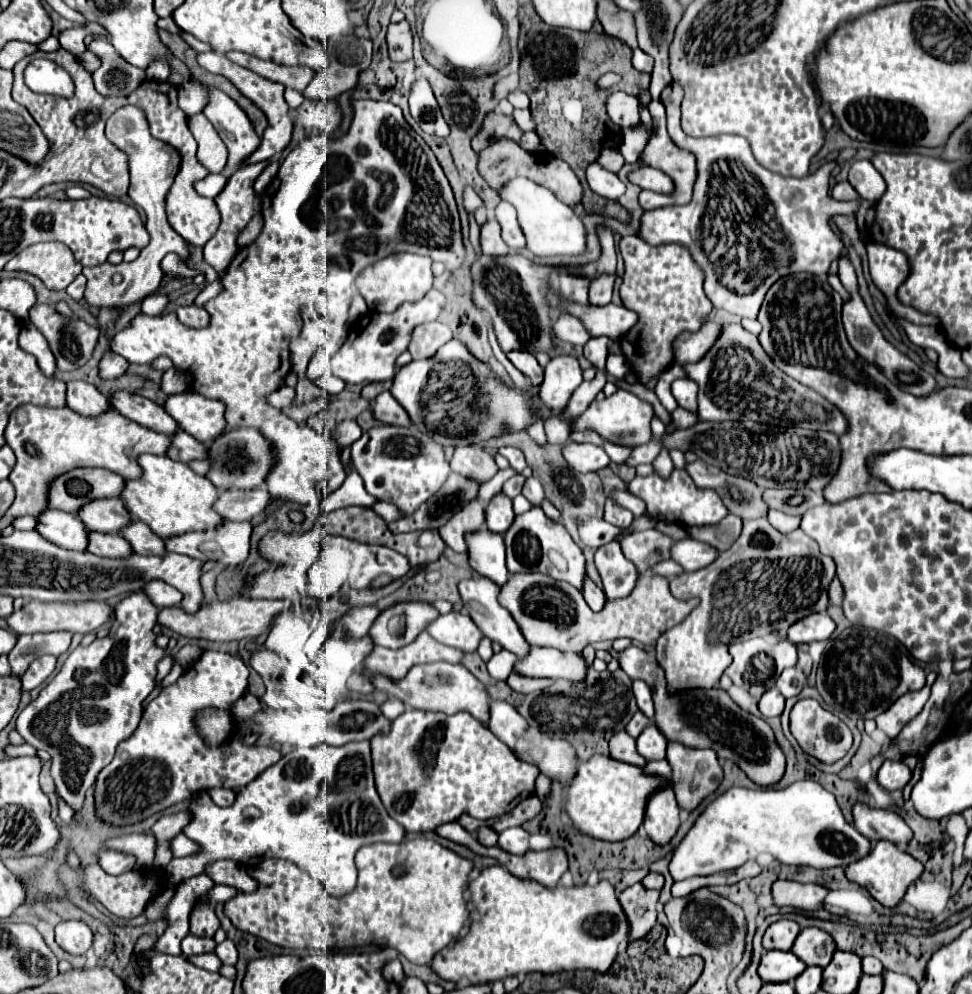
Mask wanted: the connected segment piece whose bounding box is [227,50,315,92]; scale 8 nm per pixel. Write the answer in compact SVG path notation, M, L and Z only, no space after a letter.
M227 52L227 58L265 76L267 80L275 80L275 82L281 82L283 86L289 86L289 88L295 88L299 92L303 92L307 88L307 84L313 80L315 72L311 68L305 68L305 66L281 66L281 64L275 64L271 60L261 60L253 54L247 54L247 52Z

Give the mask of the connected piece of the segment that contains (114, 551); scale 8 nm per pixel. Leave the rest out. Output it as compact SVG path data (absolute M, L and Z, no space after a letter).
M89 532L89 548L87 552L107 558L125 558L133 550L129 542L119 534L103 534L103 532Z

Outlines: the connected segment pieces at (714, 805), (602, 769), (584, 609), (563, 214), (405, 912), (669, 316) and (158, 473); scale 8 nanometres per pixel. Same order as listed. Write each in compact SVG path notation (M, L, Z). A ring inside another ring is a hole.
M811 780L795 782L783 790L775 788L729 788L715 798L697 818L689 834L673 852L669 874L673 880L691 876L709 876L723 870L735 870L747 860L769 852L781 864L811 868L847 868L869 854L871 842L849 824L831 792Z
M593 756L579 764L577 776L567 788L565 812L579 832L597 840L619 842L631 838L641 826L645 800L649 800L649 792L653 792L653 788L661 788L661 780L657 780L657 776L645 776L641 768L617 762L609 756Z
M519 572L511 574L509 584L501 586L499 604L505 606L515 622L519 624L525 640L531 646L551 646L561 652L583 652L587 644L615 640L627 636L645 646L655 644L657 638L673 628L699 604L697 598L679 600L669 592L669 580L663 576L653 576L651 572L639 576L633 592L619 600L607 600L601 612L593 612L579 588L553 580L551 576L539 572Z
M513 178L499 188L501 200L509 202L517 210L517 220L521 232L525 232L527 248L537 256L555 256L555 254L581 254L585 250L585 228L579 216L573 210L555 198L547 188L531 182L529 178Z
M415 838L415 840L405 840L401 844L381 842L381 844L361 846L355 854L355 864L359 870L355 890L343 898L333 898L327 892L323 892L321 884L313 884L313 880L305 872L301 872L295 864L287 860L263 860L257 868L249 870L249 876L259 882L259 892L237 894L231 900L227 900L223 908L225 916L233 922L237 930L263 938L279 948L291 948L296 953L300 950L304 956L312 952L331 952L333 948L357 948L357 946L377 944L395 948L413 964L429 964L439 950L457 940L461 926L469 918L467 900L463 892L467 888L467 874L473 870L471 860L457 856L455 852L443 848L433 840Z
M636 235L623 236L619 242L619 250L624 260L625 274L623 284L619 288L621 302L627 310L633 310L637 314L637 340L635 340L635 354L637 358L629 358L629 366L637 374L641 384L651 382L657 378L663 370L667 370L673 364L673 342L681 332L697 332L711 312L711 302L703 292L703 280L705 274L701 268L691 260L691 254L681 244L661 244L661 246L649 246Z
M141 454L139 466L143 474L135 480L125 480L119 498L133 518L143 520L157 536L169 538L185 532L201 532L221 524L221 516L213 512L217 488L203 476L197 476L185 462L175 462L167 456Z

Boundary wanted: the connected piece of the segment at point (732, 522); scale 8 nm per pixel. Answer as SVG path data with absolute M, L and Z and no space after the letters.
M729 514L713 526L689 526L685 530L689 532L691 540L699 540L699 542L705 542L705 544L717 548L717 550L725 550L741 534L741 520L733 514Z

